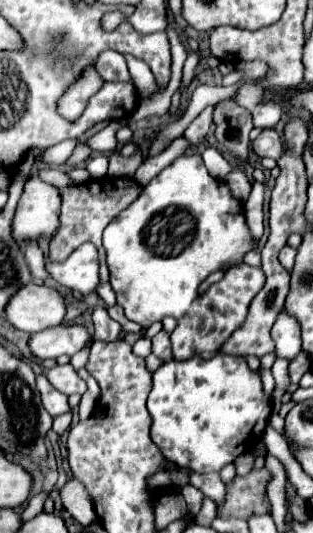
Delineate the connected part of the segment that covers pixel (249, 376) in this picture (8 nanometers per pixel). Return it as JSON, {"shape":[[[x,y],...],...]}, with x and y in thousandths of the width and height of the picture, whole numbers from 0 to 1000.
{"shape":[[[687,664],[655,675],[617,668],[604,675],[534,675],[495,698],[495,720],[470,750],[470,769],[489,784],[482,822],[514,841],[534,863],[553,863],[578,878],[610,878],[617,886],[700,886],[719,871],[744,867],[764,852],[802,844],[827,826],[866,780],[866,750],[847,743],[834,709],[808,698],[783,672]]]}

